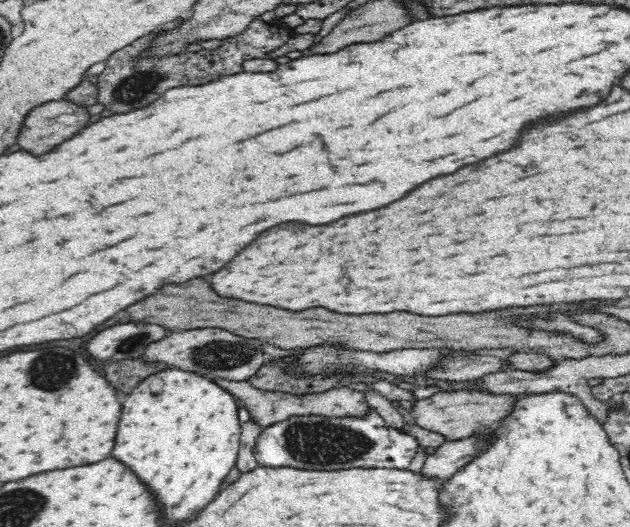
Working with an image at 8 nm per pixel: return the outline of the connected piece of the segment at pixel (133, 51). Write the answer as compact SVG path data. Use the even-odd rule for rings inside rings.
M258 17L254 18L242 33L223 39L220 47L215 50L202 48L196 52L184 51L163 58L160 56L140 56L144 49L148 49L154 35L166 31L166 27L164 26L158 31L145 35L143 38L136 39L130 45L110 54L110 57L105 60L105 69L98 75L96 82L100 103L104 103L106 107L114 107L112 109L114 113L126 113L130 109L146 107L152 101L156 101L162 91L166 91L170 87L200 85L200 83L208 83L212 79L218 79L222 75L242 73L242 63L246 59L268 58L266 54L284 45L291 38L289 35L282 37L281 34L278 34L276 27Z

